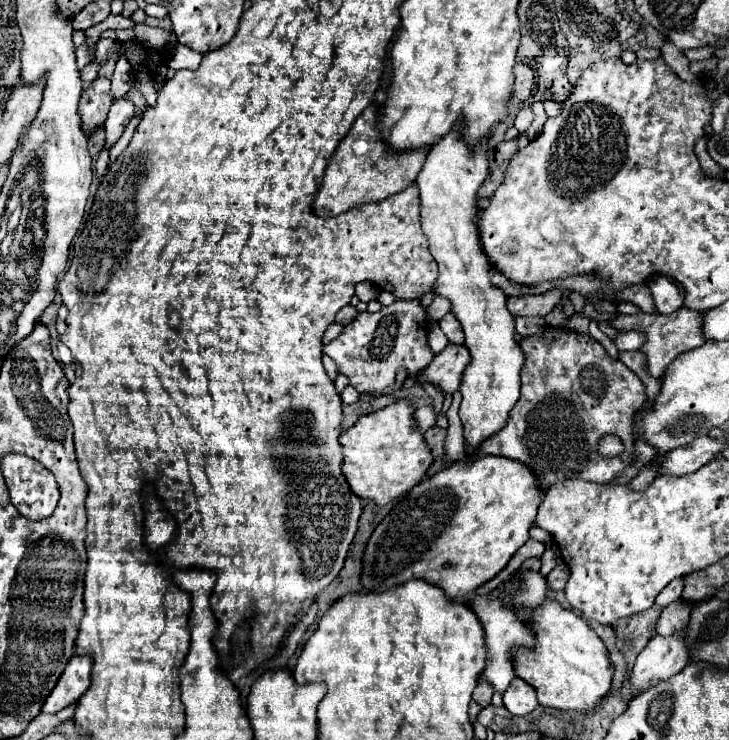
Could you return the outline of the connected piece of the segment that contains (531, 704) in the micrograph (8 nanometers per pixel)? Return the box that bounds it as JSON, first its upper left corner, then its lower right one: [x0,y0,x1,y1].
[504,678,538,716]

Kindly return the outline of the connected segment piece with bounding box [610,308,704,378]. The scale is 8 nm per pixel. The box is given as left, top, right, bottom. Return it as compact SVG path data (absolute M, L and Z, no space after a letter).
M680 308L672 314L644 314L638 312L634 316L624 316L620 314L614 322L610 322L612 328L616 330L636 330L642 332L646 336L640 352L644 352L646 356L646 372L652 378L660 378L664 368L682 352L694 350L696 346L704 344L704 336L700 336L700 312L690 310L690 308Z

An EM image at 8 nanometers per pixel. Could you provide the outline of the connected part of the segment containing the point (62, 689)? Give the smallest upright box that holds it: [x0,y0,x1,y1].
[42,656,92,714]

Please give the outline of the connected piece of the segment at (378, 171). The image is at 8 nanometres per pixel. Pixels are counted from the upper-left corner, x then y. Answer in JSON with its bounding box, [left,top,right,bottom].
[312,104,428,218]

